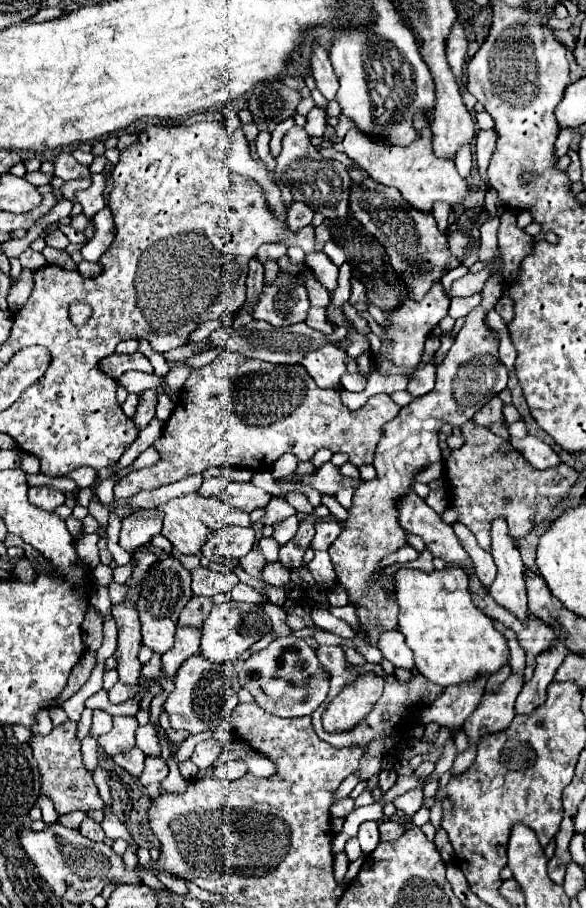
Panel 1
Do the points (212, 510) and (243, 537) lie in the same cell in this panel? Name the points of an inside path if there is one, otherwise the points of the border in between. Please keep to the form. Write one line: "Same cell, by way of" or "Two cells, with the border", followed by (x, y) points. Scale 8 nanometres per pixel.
Two cells, with the border (201, 553), (202, 546), (208, 540), (208, 536), (219, 532), (222, 528), (229, 525), (251, 526)

